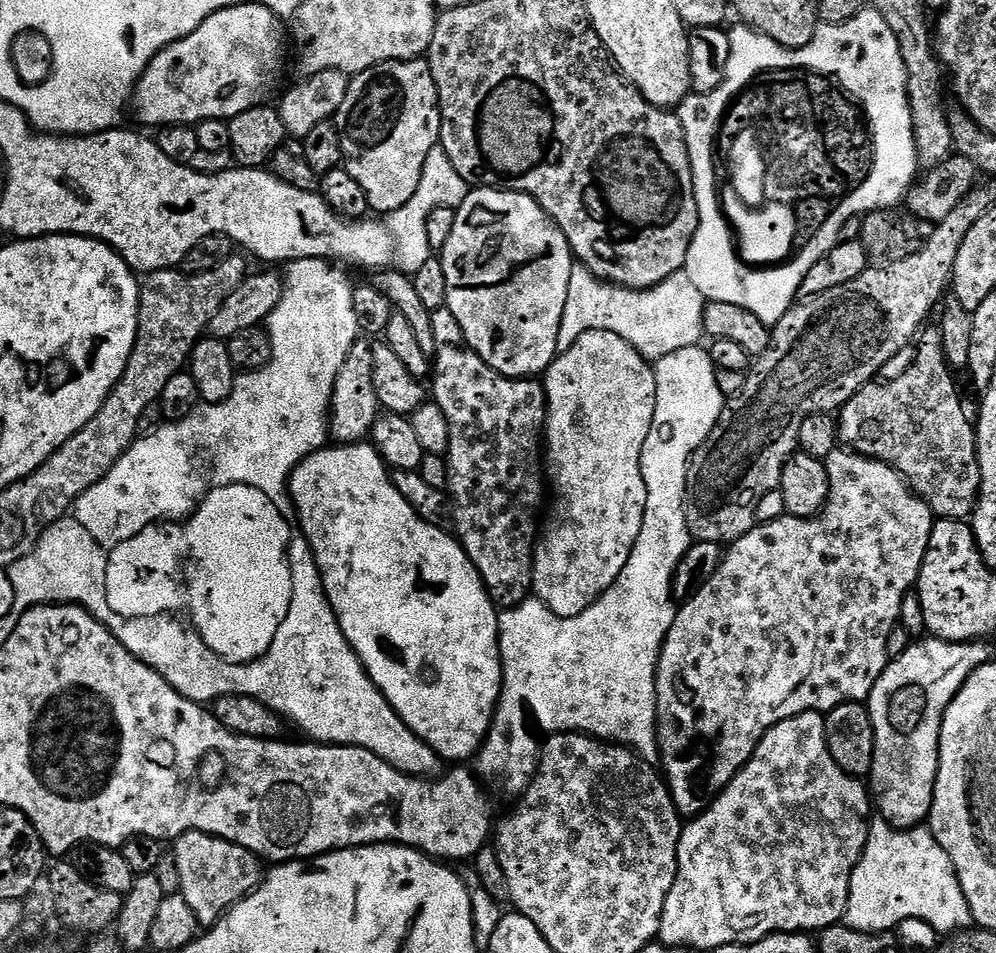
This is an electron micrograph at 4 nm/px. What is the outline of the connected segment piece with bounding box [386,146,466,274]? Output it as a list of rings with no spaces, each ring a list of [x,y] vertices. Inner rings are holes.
[[[439,146],[430,150],[430,154],[426,154],[422,182],[418,186],[418,190],[414,190],[414,198],[410,198],[410,202],[406,202],[406,206],[398,206],[398,210],[389,212],[386,216],[386,223],[396,247],[394,264],[399,271],[409,274],[417,272],[422,270],[422,266],[427,260],[433,259],[434,253],[430,246],[430,237],[426,234],[426,222],[430,218],[430,214],[434,214],[434,210],[459,208],[460,201],[464,199],[465,195],[466,185],[462,174],[458,174],[458,170],[454,170],[454,162],[450,162],[446,150]]]

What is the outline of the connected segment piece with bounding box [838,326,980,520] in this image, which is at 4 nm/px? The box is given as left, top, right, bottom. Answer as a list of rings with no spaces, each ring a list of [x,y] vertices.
[[[925,327],[919,337],[916,360],[910,370],[906,370],[902,378],[883,381],[885,386],[892,386],[892,392],[888,392],[888,404],[860,404],[860,395],[854,394],[854,398],[850,398],[850,402],[839,409],[840,444],[857,452],[859,456],[880,460],[894,469],[907,480],[917,498],[926,502],[933,517],[942,520],[968,520],[980,496],[976,430],[970,416],[968,420],[968,412],[960,401],[960,392],[956,389],[956,380],[952,376],[955,375],[944,357],[939,327]]]

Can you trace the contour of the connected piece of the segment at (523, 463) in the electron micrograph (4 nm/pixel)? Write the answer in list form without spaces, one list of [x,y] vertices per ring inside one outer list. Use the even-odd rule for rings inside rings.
[[[447,306],[432,313],[432,325],[434,326],[436,354],[434,357],[434,375],[430,380],[430,392],[431,395],[432,392],[436,395],[433,396],[435,404],[442,406],[442,414],[446,414],[446,422],[450,422],[450,442],[448,443],[446,453],[446,459],[448,461],[448,486],[446,491],[452,505],[454,532],[464,548],[464,553],[470,558],[470,562],[474,562],[474,566],[478,570],[482,582],[488,588],[488,597],[491,598],[492,603],[501,609],[513,608],[533,595],[532,571],[534,570],[534,558],[532,557],[532,553],[536,547],[538,529],[542,524],[542,509],[545,507],[544,492],[546,496],[546,472],[542,467],[542,437],[544,435],[544,424],[548,421],[548,399],[544,393],[543,383],[539,379],[503,376],[502,373],[493,370],[476,353],[475,348],[469,348],[464,340],[462,330],[458,326],[458,318],[454,318],[454,314],[450,314]]]

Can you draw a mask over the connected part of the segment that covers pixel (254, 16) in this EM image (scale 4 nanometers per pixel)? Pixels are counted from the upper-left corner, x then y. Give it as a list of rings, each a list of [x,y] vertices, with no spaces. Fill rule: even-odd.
[[[238,2],[210,14],[210,18],[206,18],[198,30],[161,50],[140,76],[131,103],[134,112],[136,108],[137,118],[149,124],[152,130],[166,128],[170,124],[195,126],[210,118],[229,121],[242,114],[242,110],[250,110],[256,104],[265,103],[269,99],[267,96],[279,86],[280,75],[284,72],[286,28],[280,24],[283,24],[281,17],[271,12],[263,2]]]

